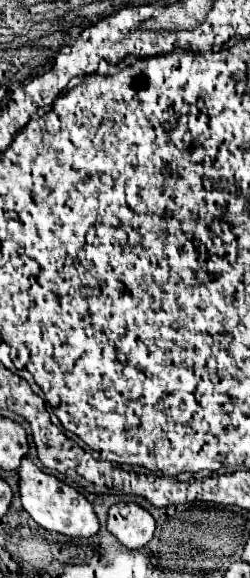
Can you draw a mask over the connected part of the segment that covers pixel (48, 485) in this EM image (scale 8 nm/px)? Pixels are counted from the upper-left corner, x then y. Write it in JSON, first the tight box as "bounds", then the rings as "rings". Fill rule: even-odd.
{"bounds":[20,459,98,537],"rings":[[[30,459],[20,463],[20,499],[28,515],[46,531],[62,533],[68,537],[94,537],[98,533],[98,517],[90,505],[90,501],[78,493],[74,487],[58,481],[52,475],[46,475],[38,469]]]}

